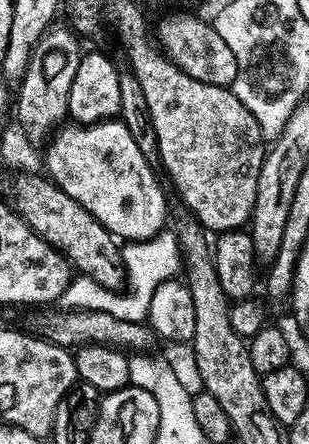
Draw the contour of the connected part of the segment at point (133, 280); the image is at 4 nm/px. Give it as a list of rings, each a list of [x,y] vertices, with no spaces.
[[[165,228],[157,236],[147,241],[124,243],[120,249],[120,254],[122,256],[126,289],[118,292],[107,290],[93,281],[91,277],[79,274],[68,283],[60,298],[62,307],[68,311],[107,312],[109,315],[129,323],[144,323],[147,319],[153,292],[161,283],[178,277],[182,271],[182,254],[178,235],[172,229]]]

